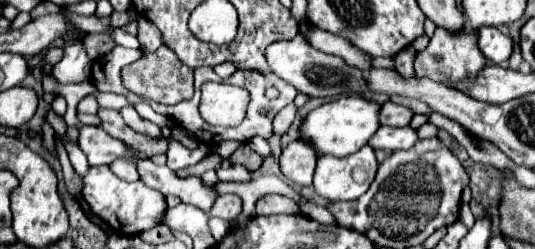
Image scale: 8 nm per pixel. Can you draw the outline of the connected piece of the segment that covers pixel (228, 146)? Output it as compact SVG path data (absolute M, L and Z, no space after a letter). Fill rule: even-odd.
M222 141L216 146L214 152L220 155L223 159L228 159L237 147L242 144L244 144L244 142Z

